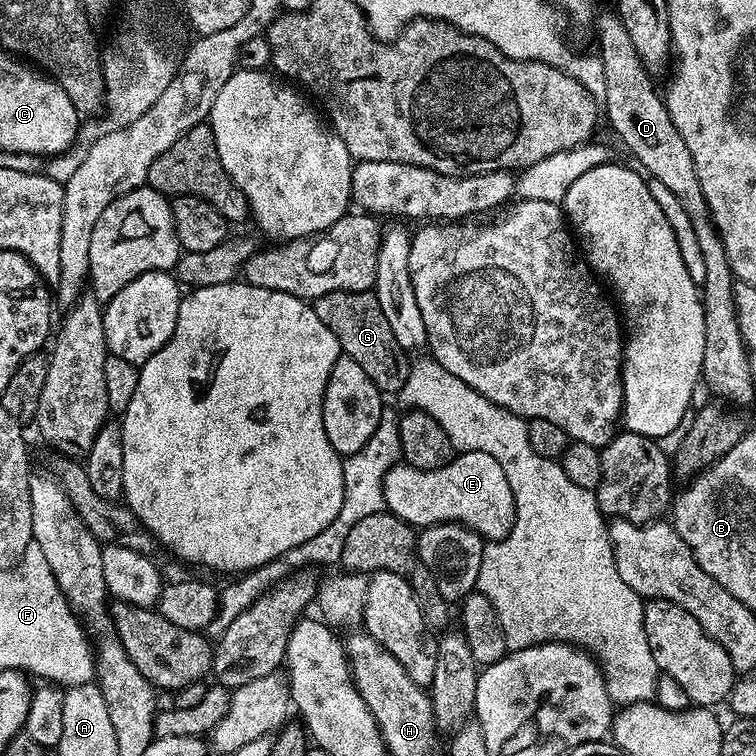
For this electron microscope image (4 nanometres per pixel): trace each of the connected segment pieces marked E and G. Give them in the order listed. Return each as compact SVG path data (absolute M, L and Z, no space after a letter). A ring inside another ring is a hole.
M481 452L453 455L450 463L438 470L418 470L403 462L395 464L384 479L384 506L393 516L417 529L430 524L461 524L483 536L485 541L500 540L507 536L516 517L514 494L510 490L510 482L506 482L506 473L502 471L502 466L498 466L496 459Z
M371 291L331 292L319 296L314 307L318 318L322 318L322 322L330 326L334 338L338 338L341 353L354 358L354 362L370 374L374 386L378 386L381 393L400 393L410 371L410 356L402 346L398 346L398 338L394 338L390 331L390 322L386 322L386 314L382 314L376 295Z

